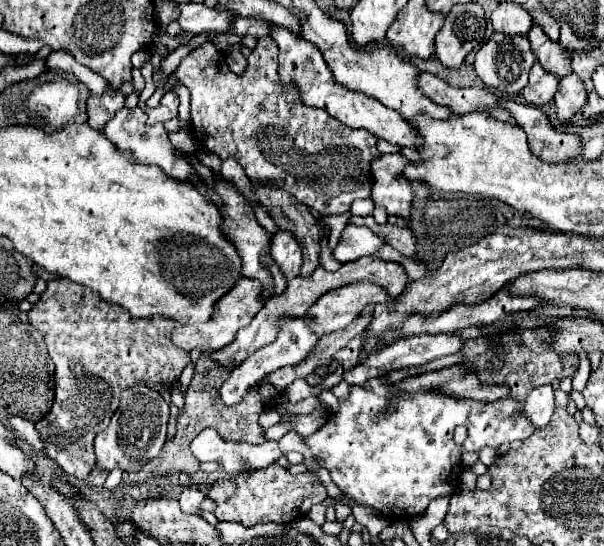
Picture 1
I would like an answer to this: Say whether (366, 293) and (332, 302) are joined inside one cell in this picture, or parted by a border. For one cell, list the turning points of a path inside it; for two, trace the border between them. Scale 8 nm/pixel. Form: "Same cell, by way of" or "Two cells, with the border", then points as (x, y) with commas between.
Same cell, by way of (349, 297)

